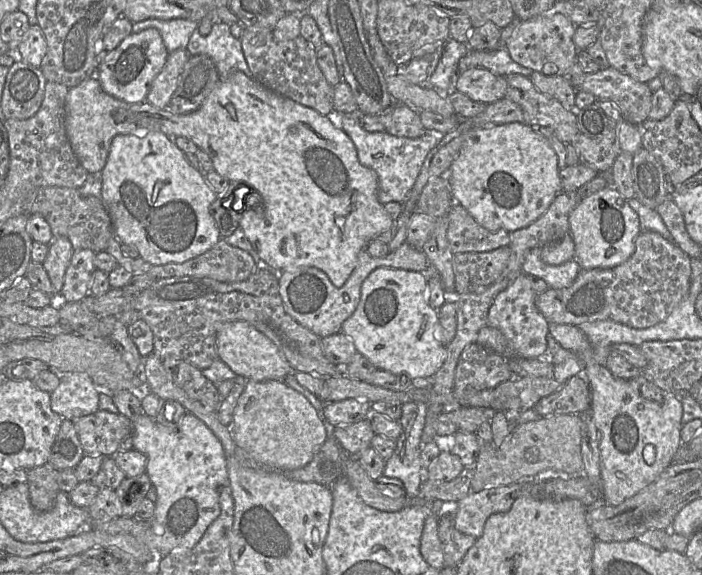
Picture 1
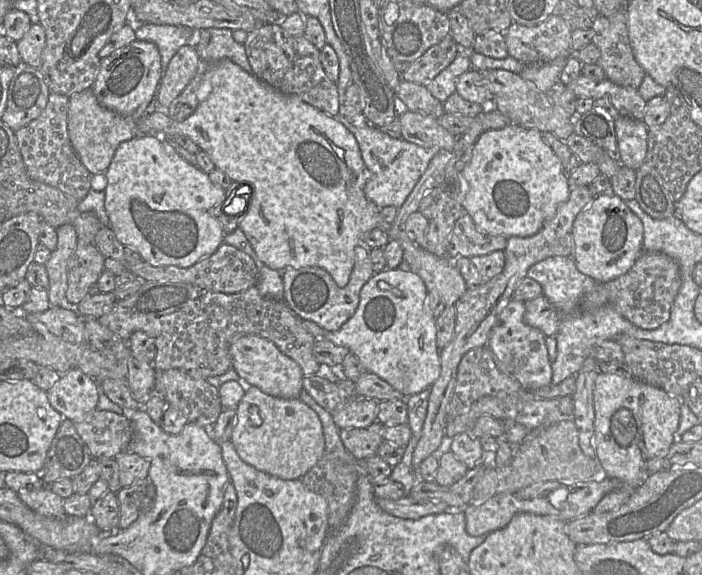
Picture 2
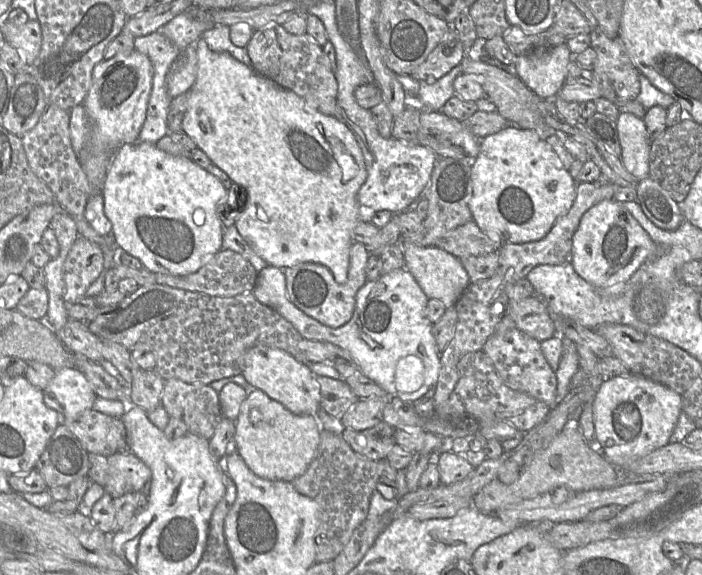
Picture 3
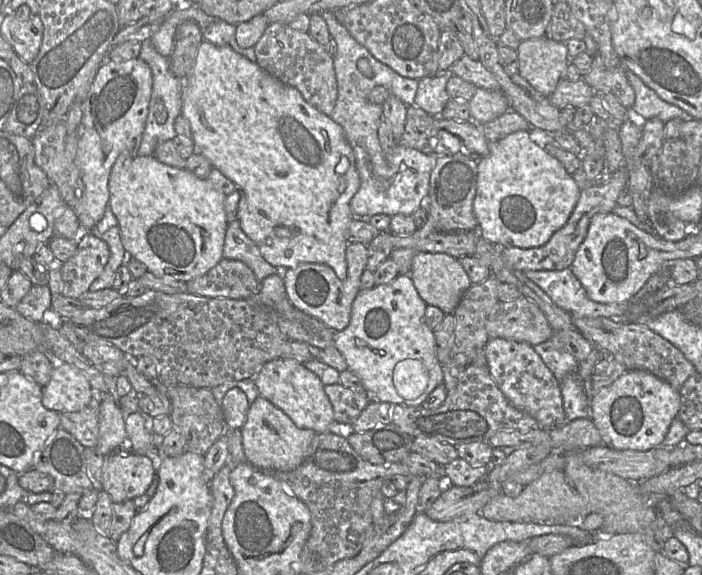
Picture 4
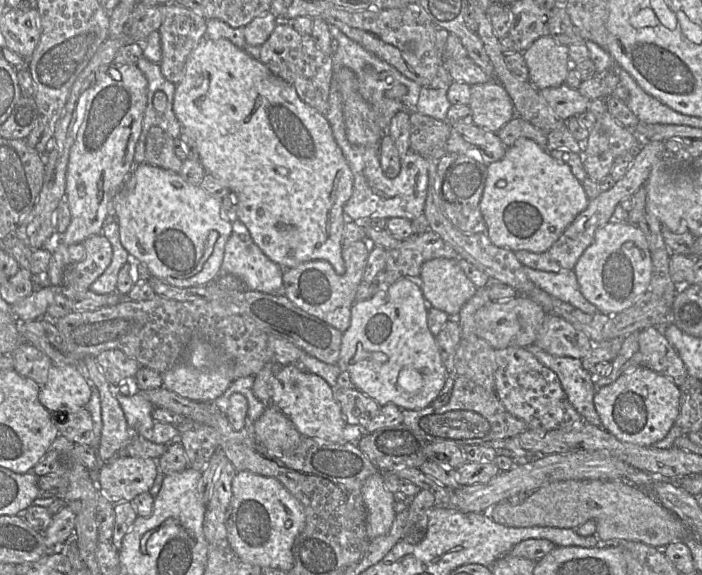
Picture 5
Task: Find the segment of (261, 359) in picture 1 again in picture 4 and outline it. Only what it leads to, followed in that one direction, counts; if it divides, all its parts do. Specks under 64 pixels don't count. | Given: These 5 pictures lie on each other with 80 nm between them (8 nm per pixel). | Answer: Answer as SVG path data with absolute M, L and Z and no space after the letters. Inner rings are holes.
M277 358L265 363L253 380L260 396L286 413L298 428L311 429L316 434L329 432L329 425L334 421L333 406L320 378L304 364Z

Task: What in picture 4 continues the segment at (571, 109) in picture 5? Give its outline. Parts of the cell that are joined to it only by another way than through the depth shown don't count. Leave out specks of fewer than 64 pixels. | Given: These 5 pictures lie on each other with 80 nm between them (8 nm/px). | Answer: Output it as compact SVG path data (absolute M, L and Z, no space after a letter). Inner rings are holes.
M583 76L575 82L562 78L558 82L556 90L548 96L548 99L561 110L568 106L579 108L582 105L589 104L595 94L595 91L585 82Z

